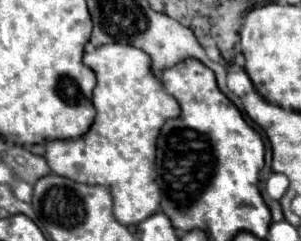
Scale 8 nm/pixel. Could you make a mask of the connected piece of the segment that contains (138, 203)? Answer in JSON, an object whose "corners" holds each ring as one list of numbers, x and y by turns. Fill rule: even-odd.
{"corners":[[107,43,97,47,93,53,85,53,83,63,97,75,97,87,93,89,93,105,97,109,97,117,93,127,81,137,71,141,49,141,45,145,45,159,53,173,67,177,77,183,101,185,107,187,113,195,113,213,115,219,123,225,137,225,149,215,159,211,159,185,157,185,156,156,159,129,167,119,179,117,179,103,171,97,161,81,153,75,151,57,133,45]]}

